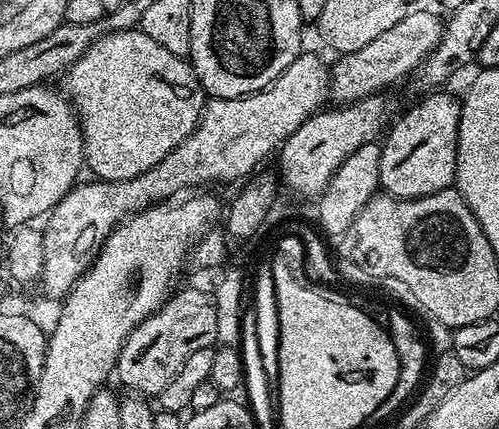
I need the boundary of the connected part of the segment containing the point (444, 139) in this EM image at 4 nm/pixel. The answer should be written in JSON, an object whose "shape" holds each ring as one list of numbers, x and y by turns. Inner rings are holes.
{"shape":[[431,90,424,96,427,97,417,101,396,124,394,121,386,129,381,140,379,187,398,200,416,200,455,183,460,101,456,97,454,100,447,90]]}

